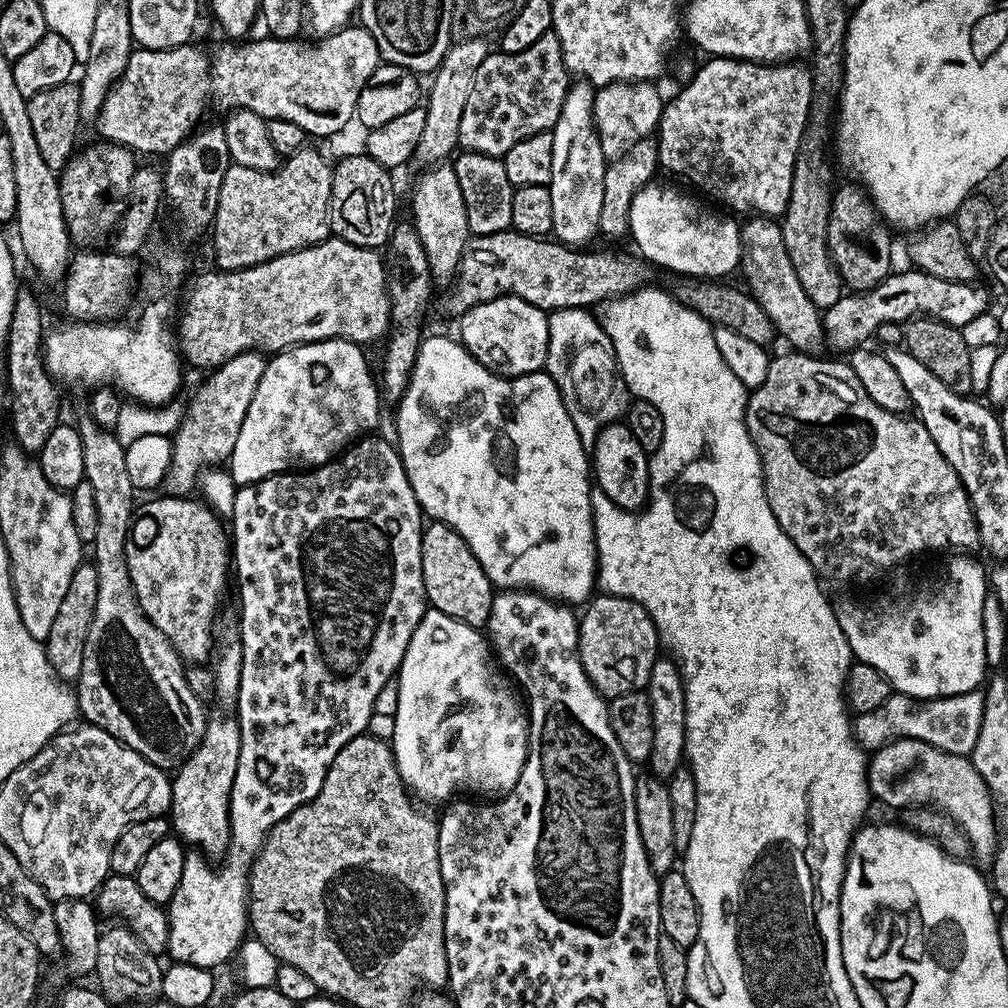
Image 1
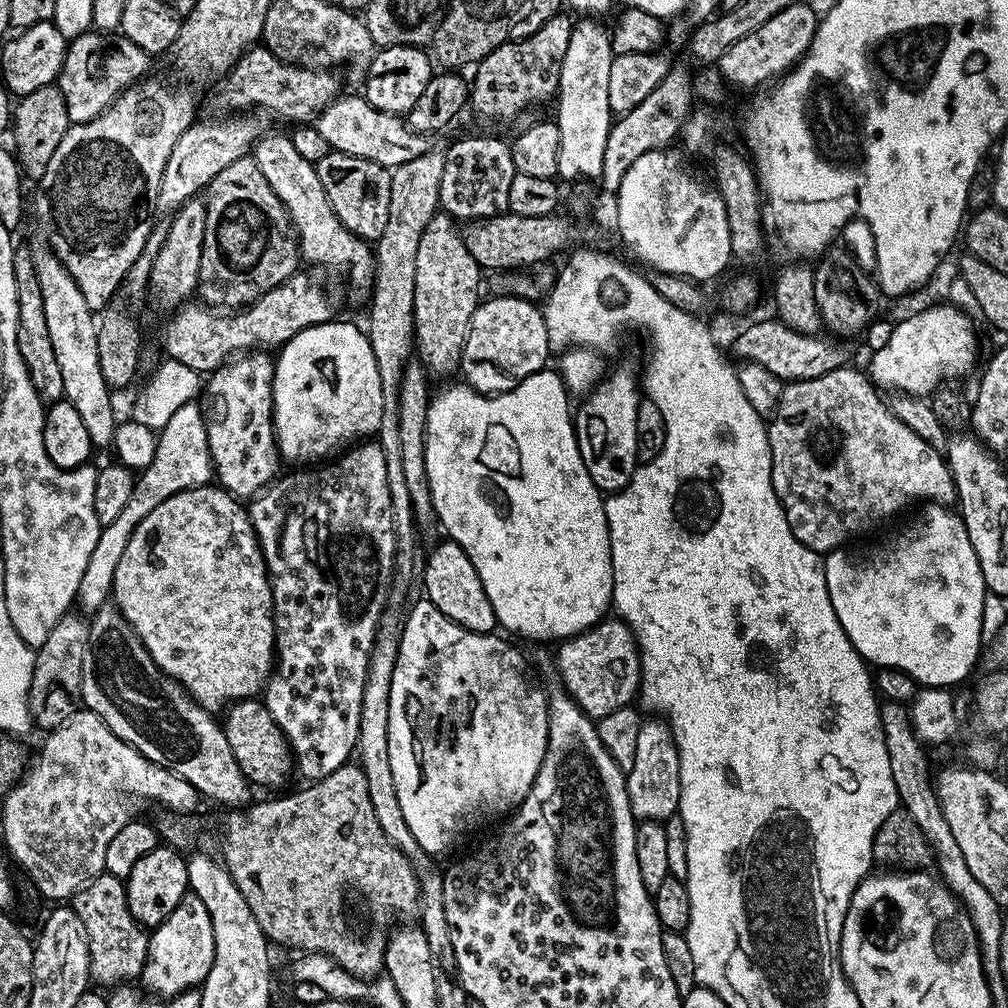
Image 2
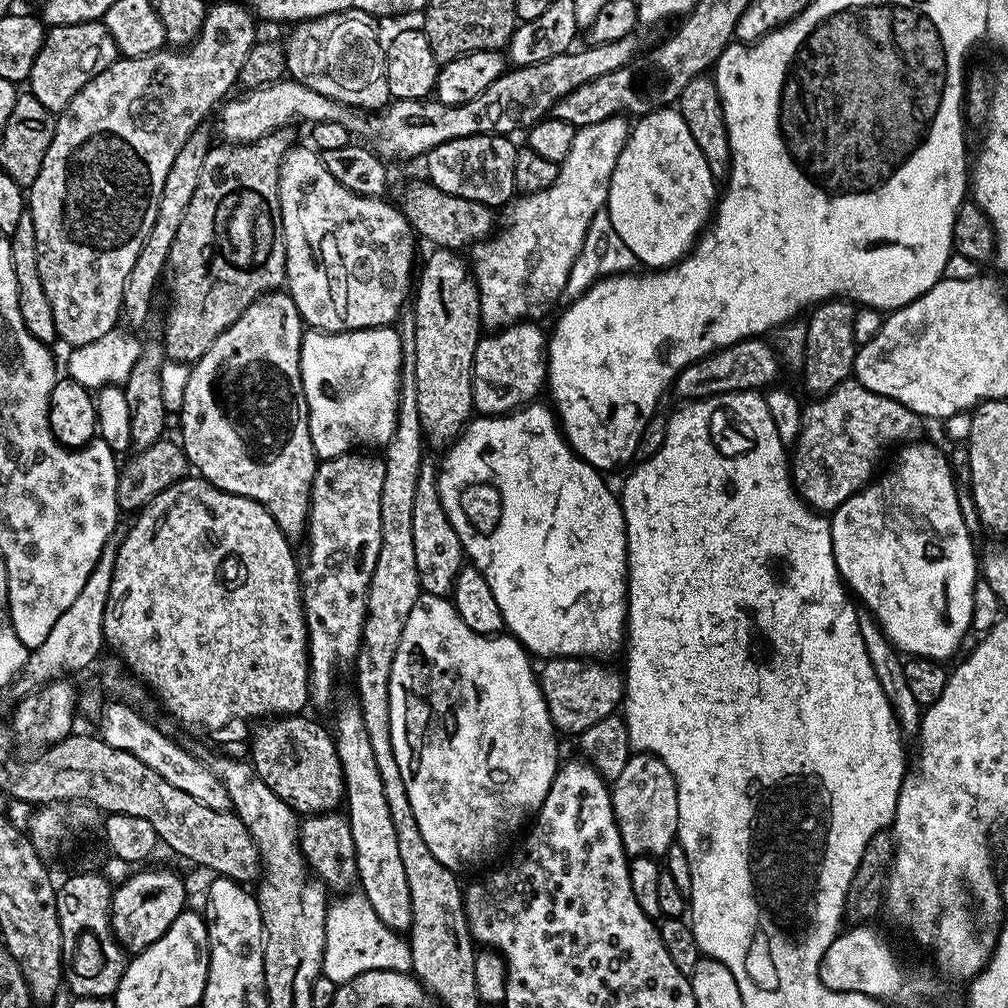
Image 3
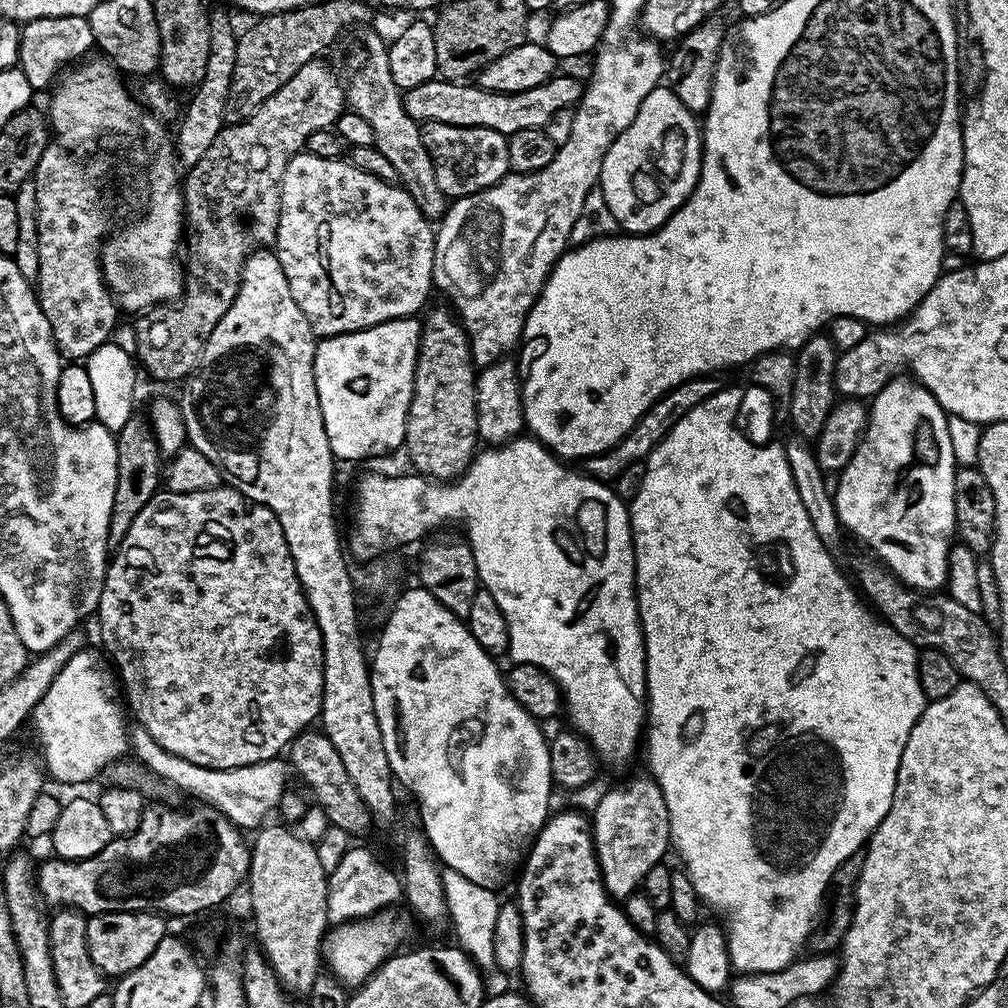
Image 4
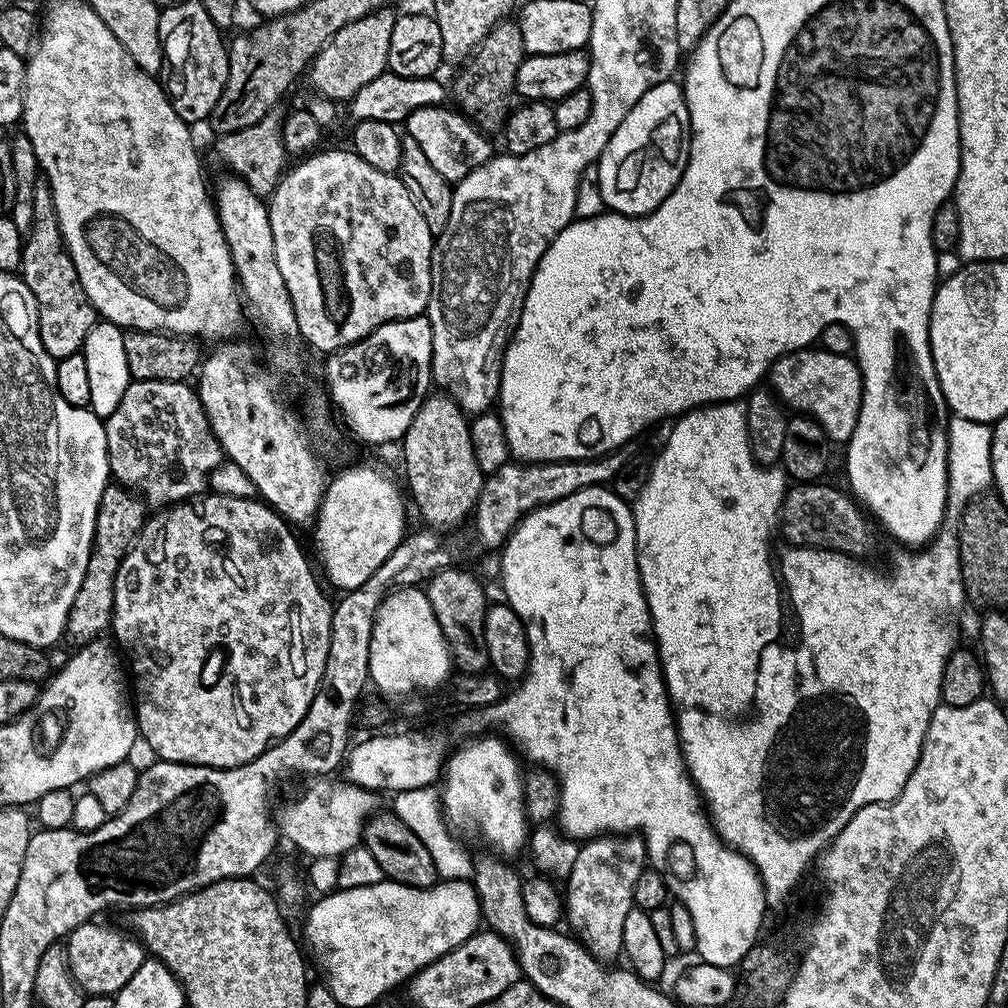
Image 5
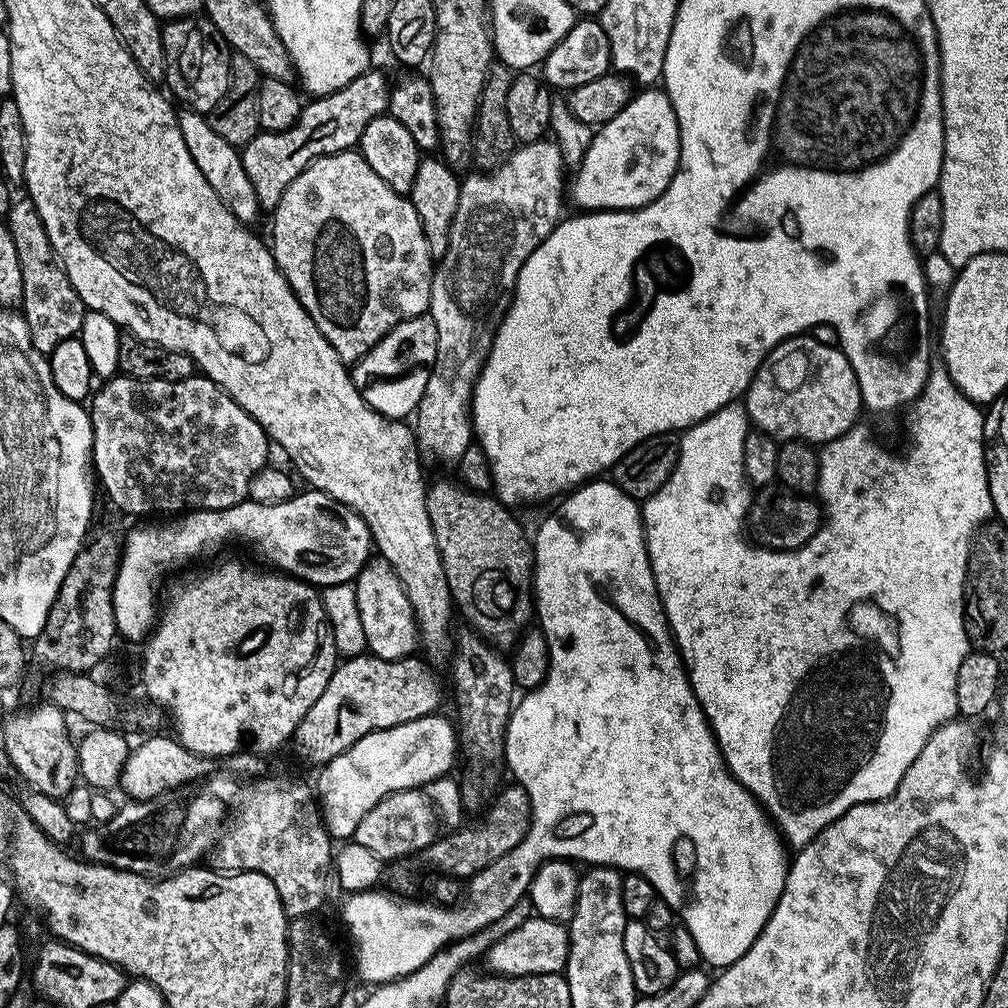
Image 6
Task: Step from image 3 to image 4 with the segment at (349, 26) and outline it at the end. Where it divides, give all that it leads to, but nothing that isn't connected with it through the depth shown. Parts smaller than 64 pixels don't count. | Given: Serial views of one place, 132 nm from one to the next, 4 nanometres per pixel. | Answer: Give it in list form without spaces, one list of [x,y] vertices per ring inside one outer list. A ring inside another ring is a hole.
[[[356,26],[339,41],[340,53],[334,59],[334,68],[344,85],[344,99],[351,111],[362,114],[374,130],[374,145],[382,152],[397,170],[397,181],[414,198],[418,210],[430,222],[443,217],[449,203],[449,197],[438,188],[435,178],[434,162],[427,153],[420,133],[421,125],[404,109],[404,98],[401,88],[390,74],[388,44],[372,26]]]

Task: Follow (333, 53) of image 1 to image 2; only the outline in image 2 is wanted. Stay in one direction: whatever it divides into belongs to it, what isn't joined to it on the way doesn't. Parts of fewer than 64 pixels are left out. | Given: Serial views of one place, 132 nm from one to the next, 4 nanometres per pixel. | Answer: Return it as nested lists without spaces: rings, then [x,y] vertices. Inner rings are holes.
[[[96,30],[83,32],[68,40],[68,49],[62,62],[58,86],[66,98],[69,125],[85,124],[102,114],[116,101],[121,92],[149,75],[149,53],[143,52],[123,34],[115,37],[116,44],[107,35]],[[253,46],[243,52],[232,69],[219,81],[212,104],[224,110],[256,110],[269,108],[276,116],[285,116],[292,122],[308,122],[319,114],[331,100],[336,99],[338,89],[331,71],[320,66],[301,66],[280,60],[268,48]]]

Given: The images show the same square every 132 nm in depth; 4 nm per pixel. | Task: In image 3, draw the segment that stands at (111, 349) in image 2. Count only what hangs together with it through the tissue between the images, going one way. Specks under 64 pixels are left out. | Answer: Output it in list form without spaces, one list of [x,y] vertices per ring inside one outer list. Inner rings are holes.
[[[201,126],[190,134],[190,138],[180,147],[174,158],[174,166],[170,166],[170,174],[166,174],[166,182],[162,186],[162,198],[158,198],[158,218],[154,218],[154,226],[150,226],[150,234],[138,250],[138,259],[134,261],[134,270],[130,270],[130,278],[126,278],[124,291],[124,307],[122,320],[125,325],[133,324],[140,328],[148,320],[148,311],[152,308],[152,295],[156,287],[161,287],[168,267],[170,246],[174,246],[174,238],[178,234],[178,225],[186,215],[186,206],[190,206],[190,198],[194,198],[194,190],[198,190],[198,178],[204,169],[206,154],[210,147],[207,127]]]

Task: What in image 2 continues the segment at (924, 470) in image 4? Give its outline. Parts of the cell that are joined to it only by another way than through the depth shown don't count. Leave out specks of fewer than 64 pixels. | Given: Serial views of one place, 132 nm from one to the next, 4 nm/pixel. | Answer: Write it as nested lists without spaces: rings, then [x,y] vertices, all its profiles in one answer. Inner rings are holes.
[[[928,502],[917,514],[916,520],[912,520],[896,536],[896,541],[889,546],[885,552],[876,552],[869,560],[859,560],[851,556],[848,550],[837,550],[829,552],[823,557],[824,573],[826,574],[826,590],[830,594],[830,606],[834,606],[834,614],[838,614],[838,622],[842,622],[842,630],[846,630],[846,638],[856,647],[856,652],[869,665],[881,668],[897,668],[910,678],[914,678],[917,685],[929,688],[948,688],[960,684],[972,672],[976,659],[980,656],[982,641],[980,631],[982,630],[983,600],[986,593],[982,570],[978,566],[978,558],[974,554],[974,546],[970,546],[970,534],[966,534],[966,526],[963,520],[951,507],[935,502]]]

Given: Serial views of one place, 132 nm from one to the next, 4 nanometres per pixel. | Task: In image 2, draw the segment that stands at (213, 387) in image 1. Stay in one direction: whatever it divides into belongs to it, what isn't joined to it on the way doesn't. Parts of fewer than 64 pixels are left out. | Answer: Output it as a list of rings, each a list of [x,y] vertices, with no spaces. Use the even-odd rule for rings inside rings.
[[[191,402],[180,406],[164,428],[159,429],[153,461],[133,479],[130,499],[127,500],[126,506],[122,506],[118,518],[101,527],[98,546],[94,546],[90,562],[86,562],[86,571],[82,573],[82,582],[78,582],[76,600],[82,607],[88,608],[87,610],[101,608],[109,601],[112,595],[114,570],[118,562],[122,562],[126,542],[130,542],[138,522],[142,522],[142,518],[146,518],[146,514],[150,514],[154,506],[162,506],[166,498],[182,490],[205,487],[213,479],[214,465],[206,434],[206,416],[201,405],[199,408],[197,404]]]

